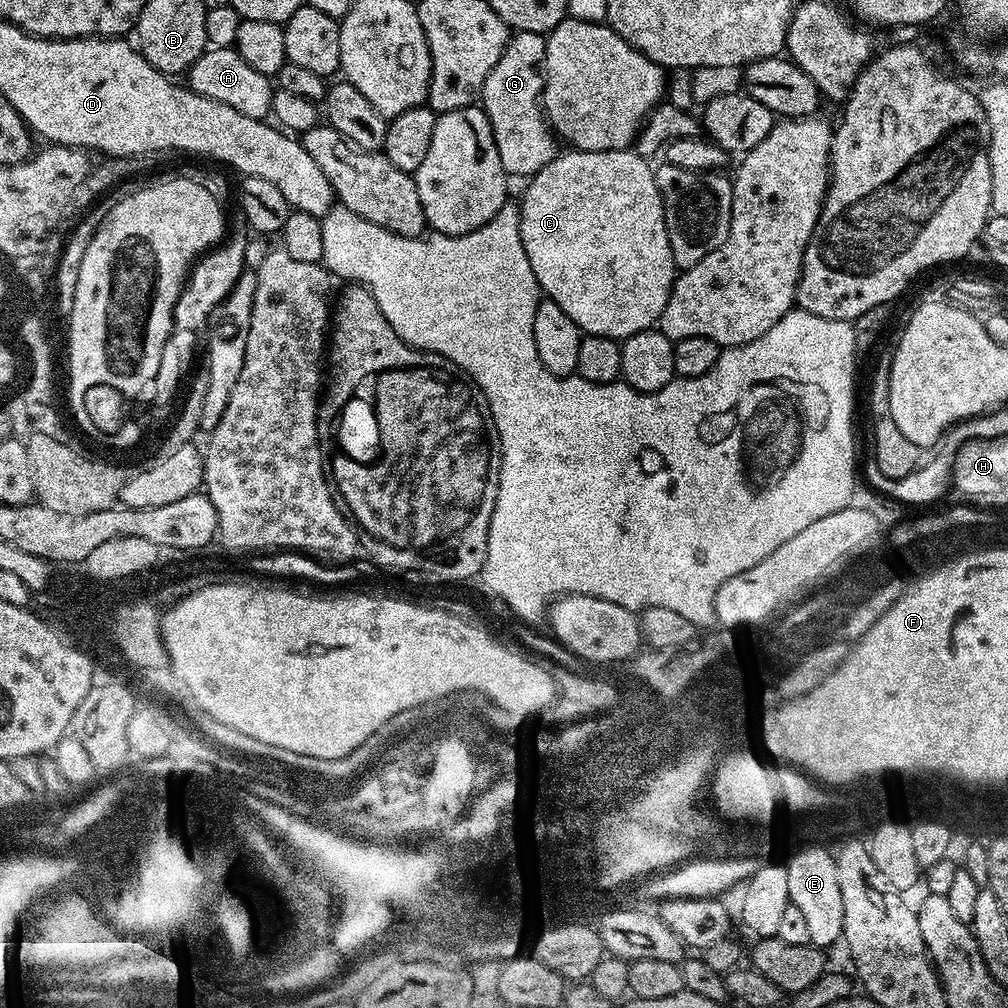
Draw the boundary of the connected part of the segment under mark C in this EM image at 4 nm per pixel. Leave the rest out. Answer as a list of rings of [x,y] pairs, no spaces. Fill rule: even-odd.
[[[632,150],[618,152],[565,151],[561,151],[541,172],[537,172],[527,181],[528,189],[524,192],[524,200],[519,201],[522,246],[526,246],[526,258],[530,258],[530,266],[538,278],[541,293],[547,299],[558,302],[558,306],[562,306],[562,310],[566,310],[566,314],[570,314],[570,318],[574,318],[581,333],[589,336],[605,336],[611,340],[623,342],[630,334],[638,334],[642,330],[653,327],[659,321],[662,310],[670,298],[672,283],[676,281],[678,275],[678,269],[670,250],[670,238],[666,234],[664,207],[662,198],[658,194],[654,168],[645,157],[637,156]]]

